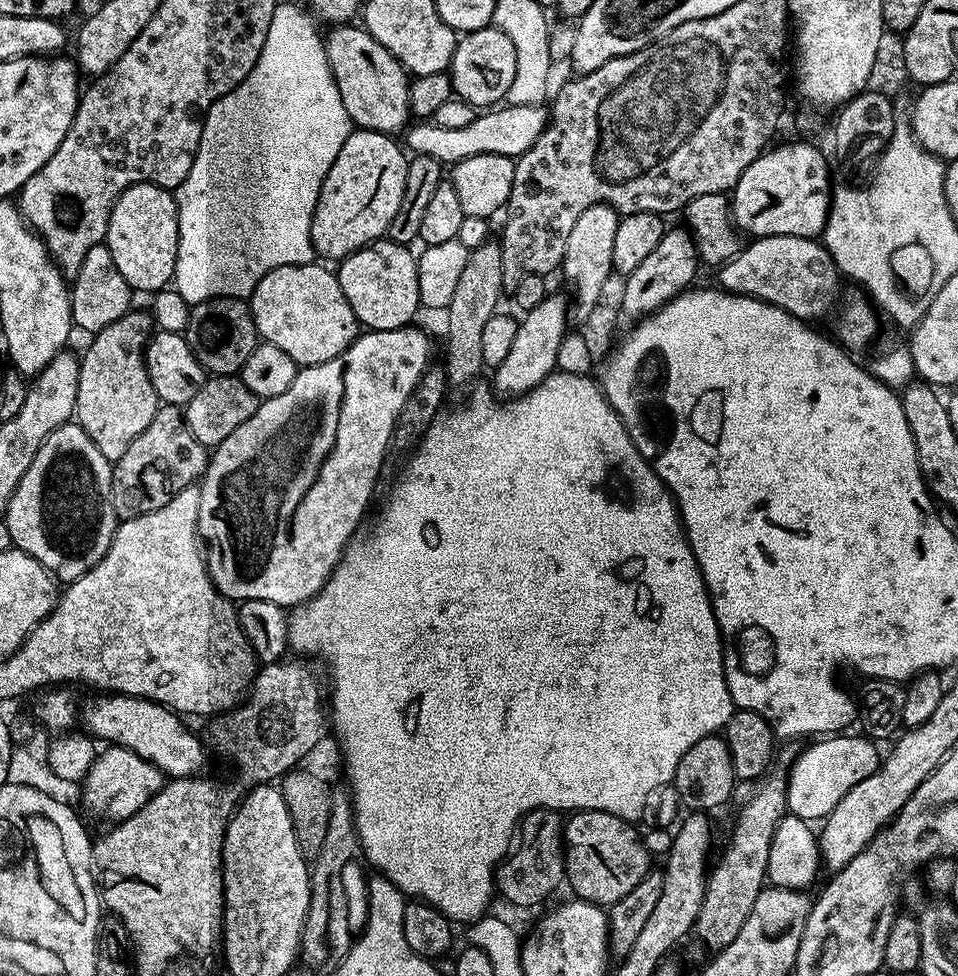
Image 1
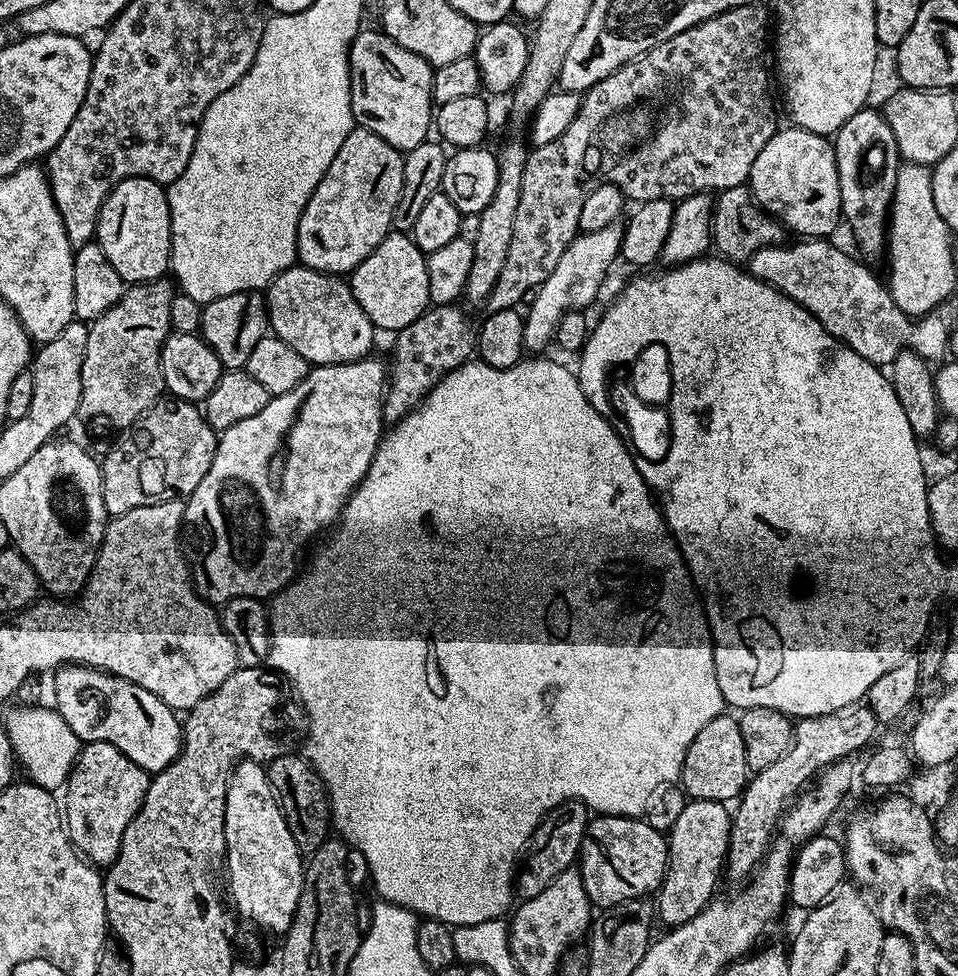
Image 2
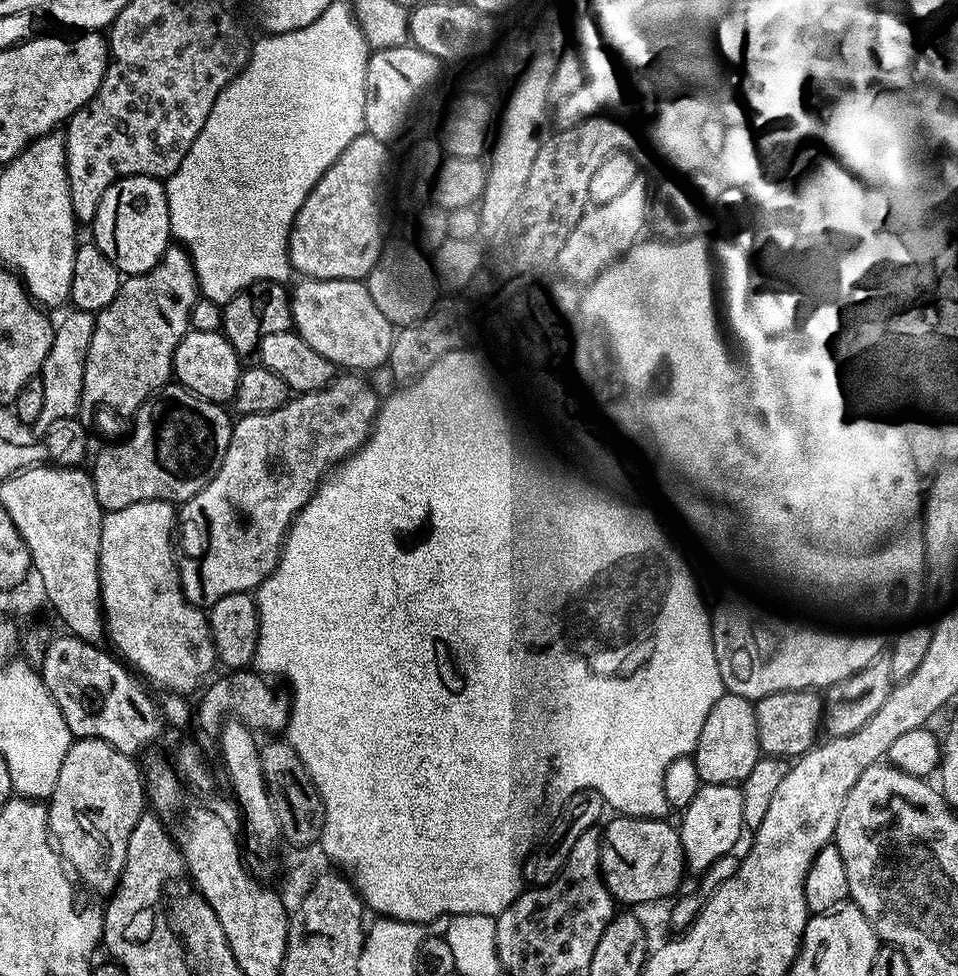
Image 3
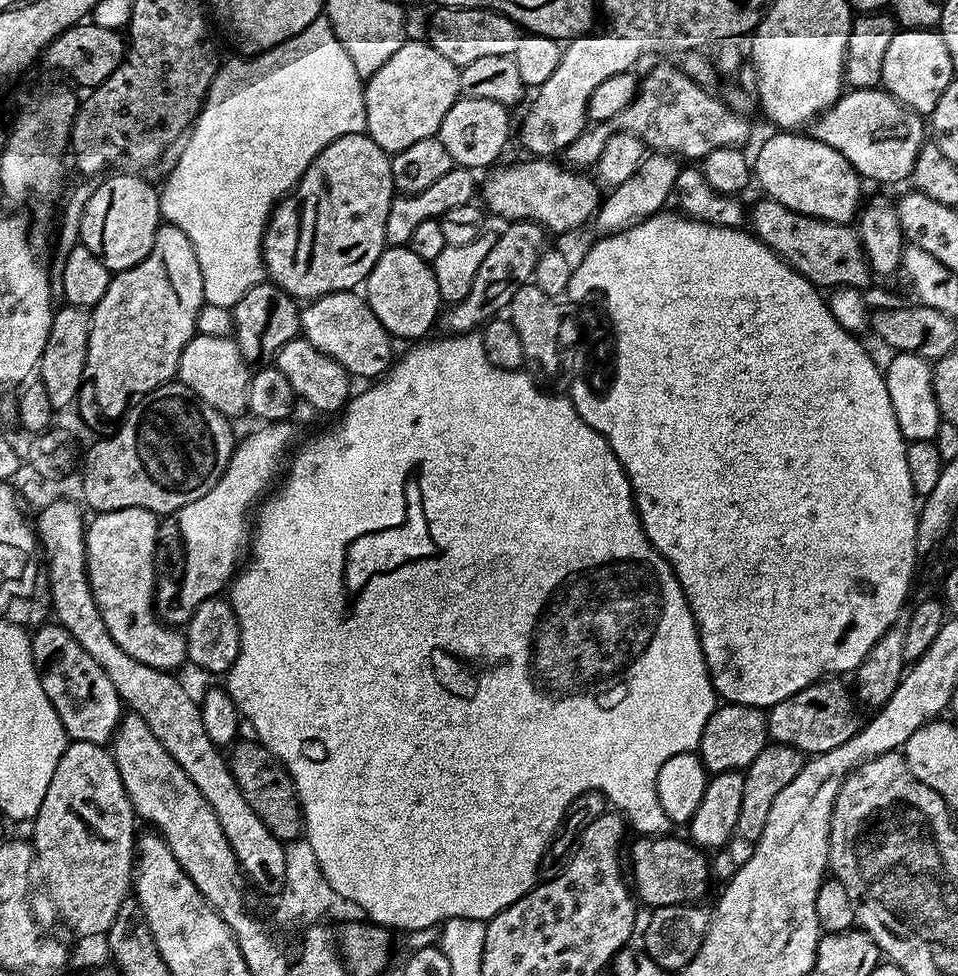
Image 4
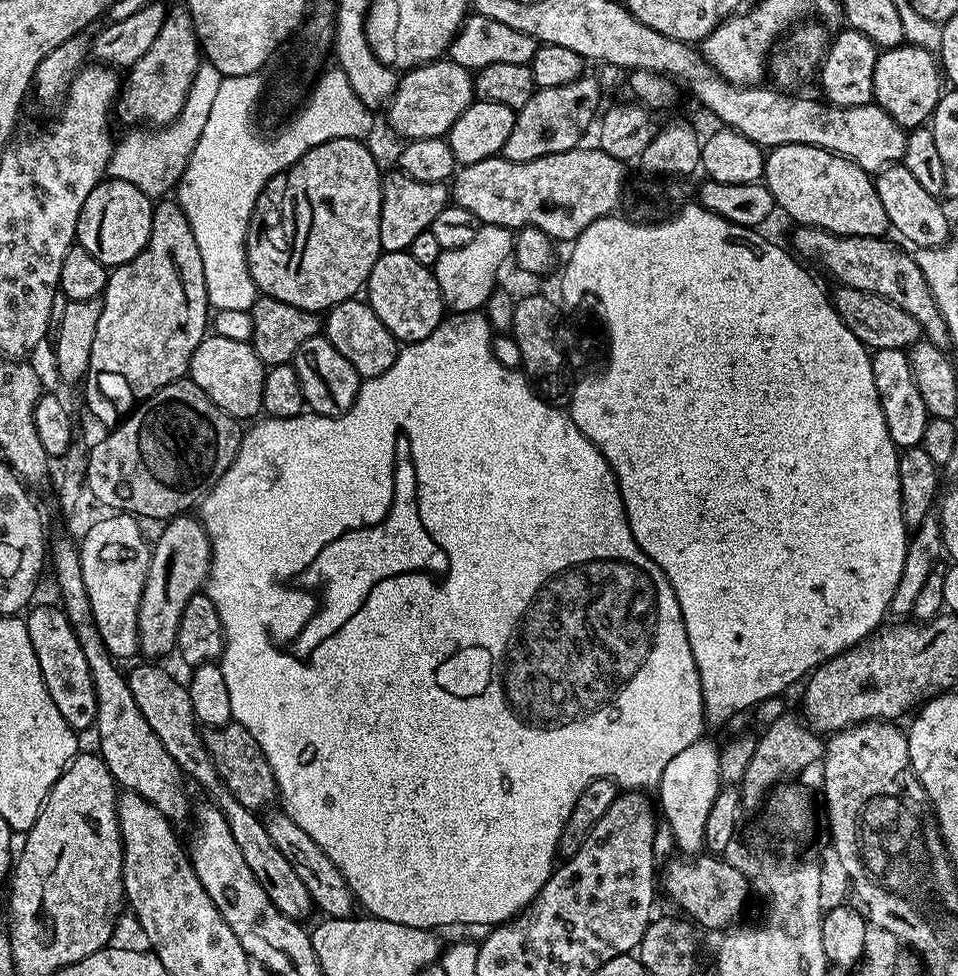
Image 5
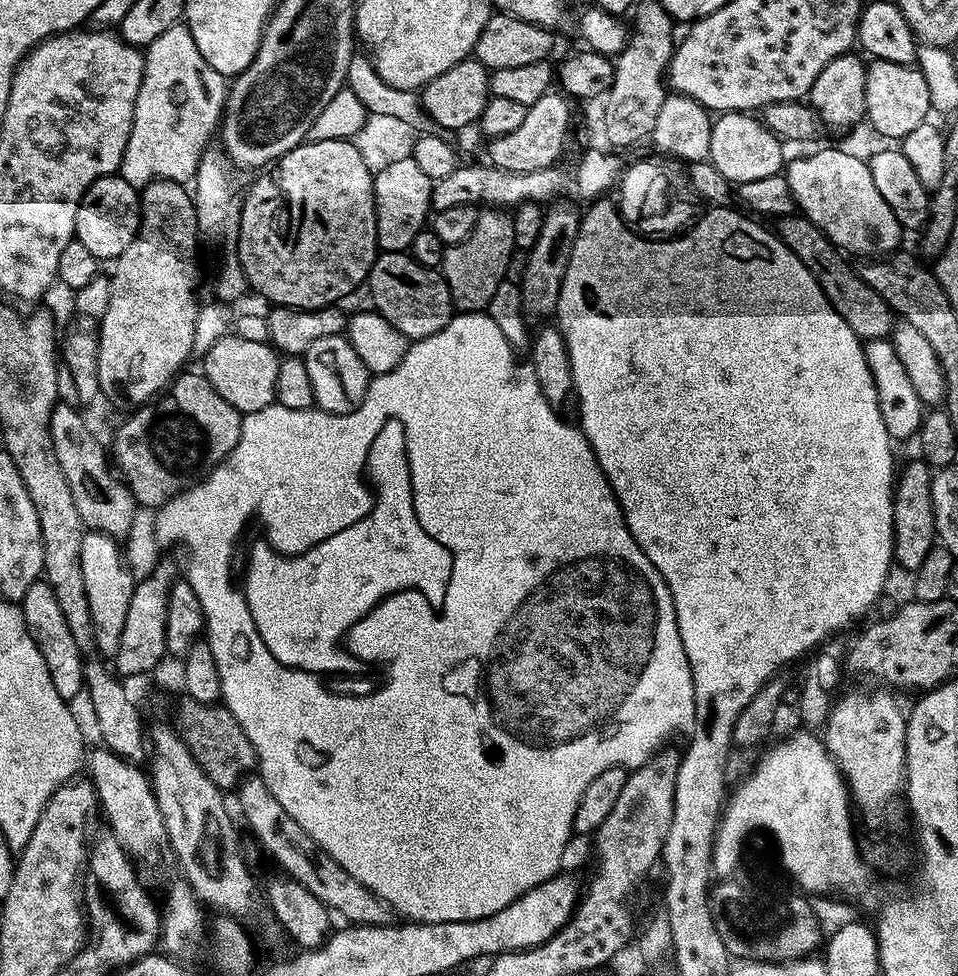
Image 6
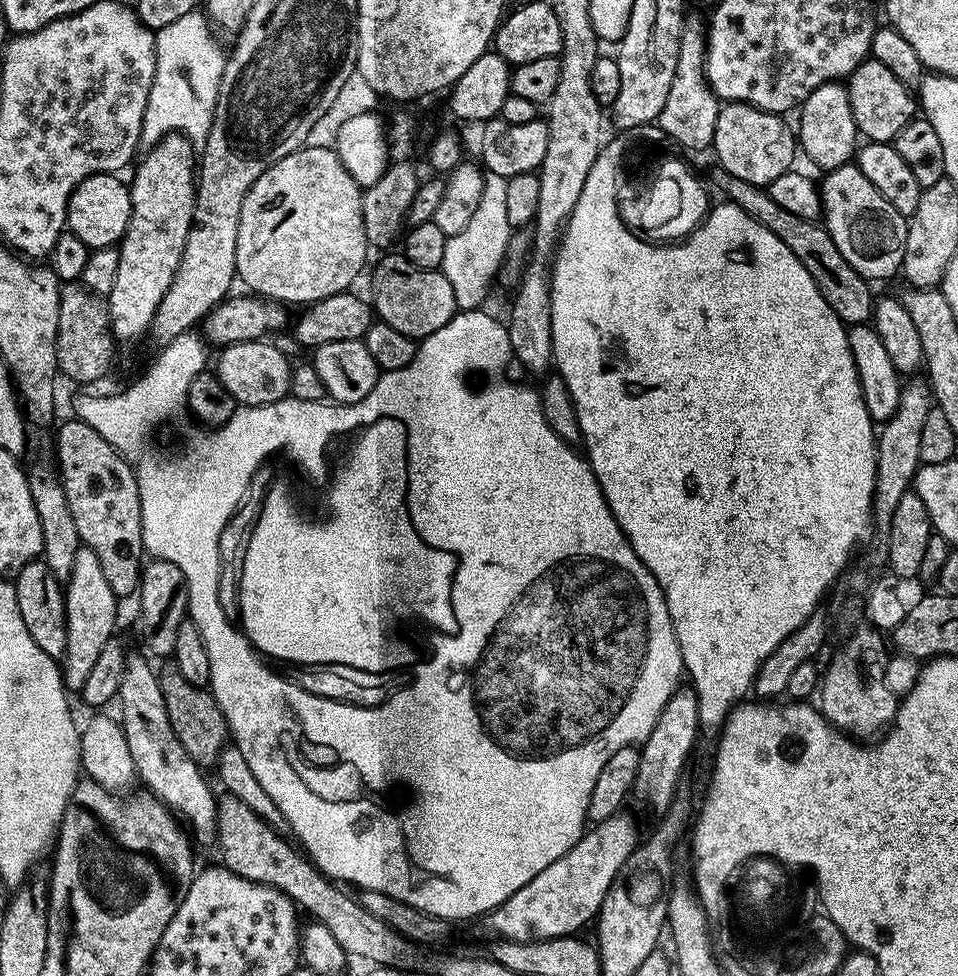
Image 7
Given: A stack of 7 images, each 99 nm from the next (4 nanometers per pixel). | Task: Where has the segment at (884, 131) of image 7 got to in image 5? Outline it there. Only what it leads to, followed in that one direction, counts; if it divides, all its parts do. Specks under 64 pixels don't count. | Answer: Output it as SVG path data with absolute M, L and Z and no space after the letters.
M907 42L897 48L885 48L874 62L874 94L873 101L898 126L906 130L919 128L929 123L933 110L938 106L942 95L942 69L933 53L922 50Z

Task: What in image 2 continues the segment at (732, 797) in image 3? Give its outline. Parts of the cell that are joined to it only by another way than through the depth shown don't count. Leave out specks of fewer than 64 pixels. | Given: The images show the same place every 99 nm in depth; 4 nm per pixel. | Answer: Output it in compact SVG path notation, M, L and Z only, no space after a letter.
M689 799L688 805L676 816L672 824L672 836L667 837L668 841L668 869L664 875L664 881L655 901L654 908L660 920L669 929L682 926L690 922L701 910L711 902L717 895L716 883L724 872L724 859L728 857L728 843L730 842L730 830L732 829L732 812L724 804L718 802L706 802L705 800Z

